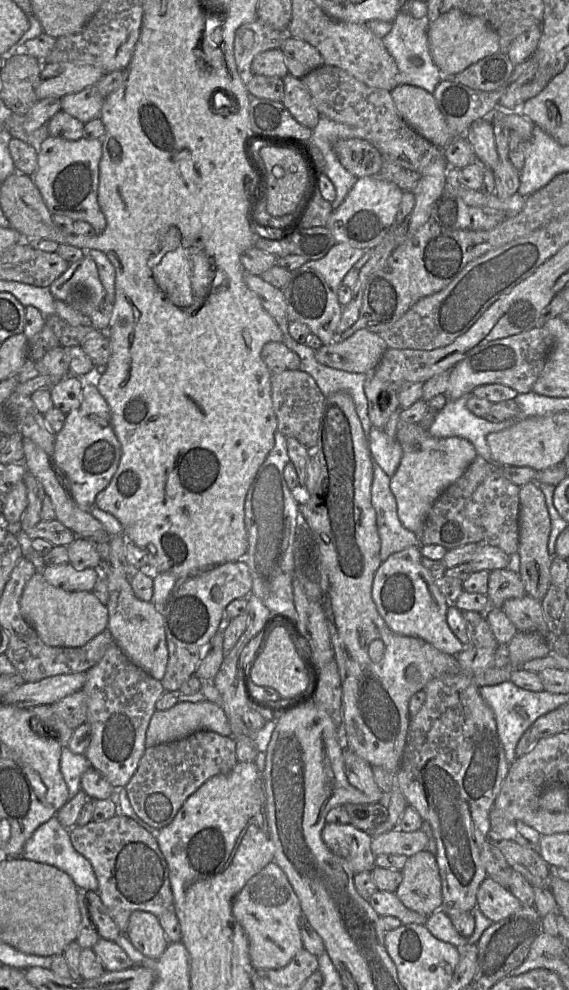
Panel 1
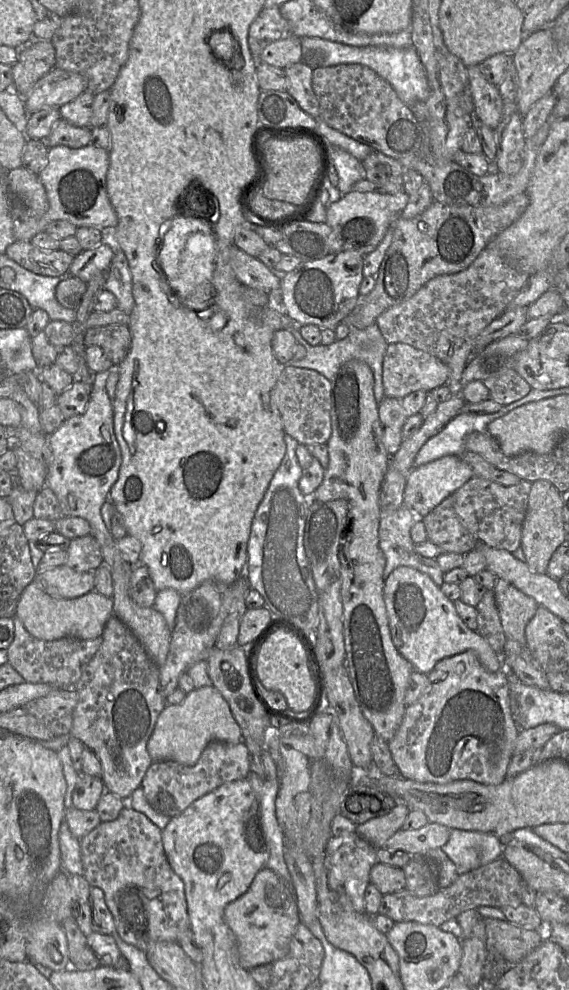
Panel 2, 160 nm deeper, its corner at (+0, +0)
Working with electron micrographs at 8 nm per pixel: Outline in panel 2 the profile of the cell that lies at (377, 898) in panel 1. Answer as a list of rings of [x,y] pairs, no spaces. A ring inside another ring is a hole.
[[[503,857],[468,873],[460,874],[447,888],[426,897],[417,897],[404,889],[383,895],[378,914],[384,915],[395,923],[417,922],[420,924],[440,926],[455,919],[460,913],[477,909],[481,906],[502,908],[522,904],[522,886],[525,881],[520,873]]]

